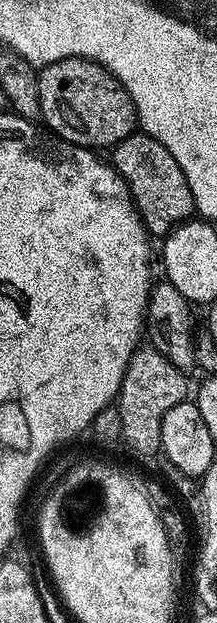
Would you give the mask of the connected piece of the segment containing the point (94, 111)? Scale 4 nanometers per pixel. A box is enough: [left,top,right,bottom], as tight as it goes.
[37,58,137,148]

